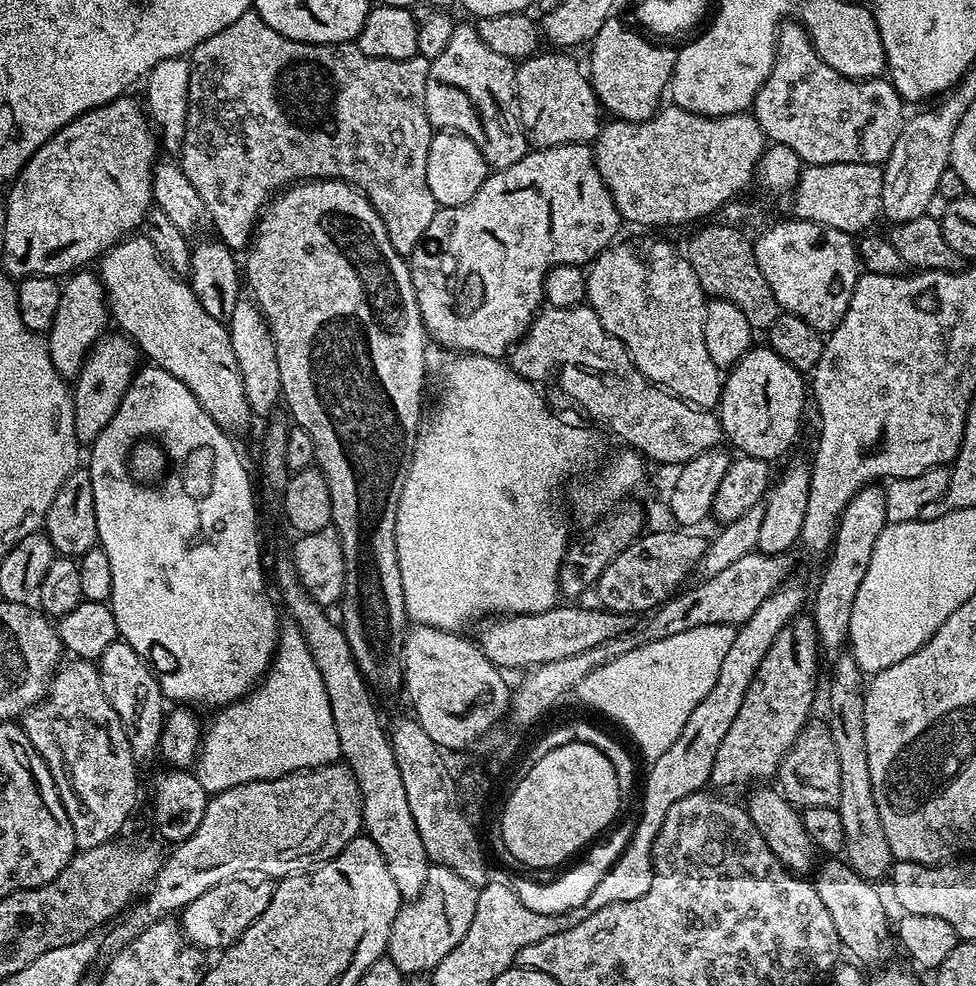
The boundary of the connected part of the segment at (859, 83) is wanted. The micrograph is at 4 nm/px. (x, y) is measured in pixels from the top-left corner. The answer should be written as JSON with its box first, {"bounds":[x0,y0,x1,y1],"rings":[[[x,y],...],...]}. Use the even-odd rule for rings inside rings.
{"bounds":[750,22,906,166],"rings":[[[785,22],[780,25],[776,37],[776,57],[774,58],[774,66],[770,70],[770,78],[766,78],[766,82],[762,82],[762,86],[758,90],[754,102],[750,105],[751,115],[755,116],[758,126],[762,126],[765,137],[767,137],[773,145],[794,150],[794,154],[798,154],[798,158],[805,165],[828,163],[866,163],[879,166],[883,165],[894,148],[894,142],[898,141],[898,136],[902,133],[906,121],[906,113],[904,114],[906,101],[901,98],[896,87],[894,87],[891,80],[887,78],[851,80],[842,74],[838,74],[838,70],[826,66],[826,62],[822,62],[822,58],[814,50],[812,40],[809,38],[808,32],[804,29],[803,24],[799,22],[791,23],[792,22]]]}

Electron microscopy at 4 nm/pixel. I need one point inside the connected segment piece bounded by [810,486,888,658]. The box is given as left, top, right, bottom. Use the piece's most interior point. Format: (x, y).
(864, 518)

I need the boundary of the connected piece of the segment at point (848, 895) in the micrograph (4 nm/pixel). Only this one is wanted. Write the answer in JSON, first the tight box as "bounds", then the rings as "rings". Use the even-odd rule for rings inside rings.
{"bounds":[814,858,894,966],"rings":[[[828,858],[825,864],[815,869],[814,883],[818,890],[818,898],[826,905],[830,918],[834,922],[834,930],[838,930],[838,938],[843,951],[848,952],[853,961],[872,966],[884,966],[889,963],[894,948],[894,928],[888,925],[888,908],[880,897],[877,886],[871,879],[864,879],[851,865],[840,858]]]}

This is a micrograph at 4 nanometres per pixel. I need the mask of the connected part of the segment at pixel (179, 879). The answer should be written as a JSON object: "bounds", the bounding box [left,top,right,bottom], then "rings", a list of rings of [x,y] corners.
{"bounds":[102,762,361,954],"rings":[[[343,762],[322,765],[308,771],[292,772],[288,776],[280,777],[279,780],[259,780],[234,786],[225,792],[217,792],[209,799],[206,814],[202,814],[198,830],[194,830],[194,834],[190,834],[190,838],[186,838],[181,844],[175,845],[169,856],[167,853],[163,857],[158,874],[152,880],[143,899],[123,919],[107,929],[109,932],[104,944],[102,940],[103,951],[105,948],[108,954],[121,952],[151,924],[156,924],[169,914],[179,913],[190,902],[194,902],[194,898],[199,898],[200,895],[206,894],[206,890],[227,880],[244,878],[249,874],[255,874],[260,878],[307,874],[325,864],[327,860],[334,859],[355,836],[361,835],[361,832],[358,782],[348,765]]]}

